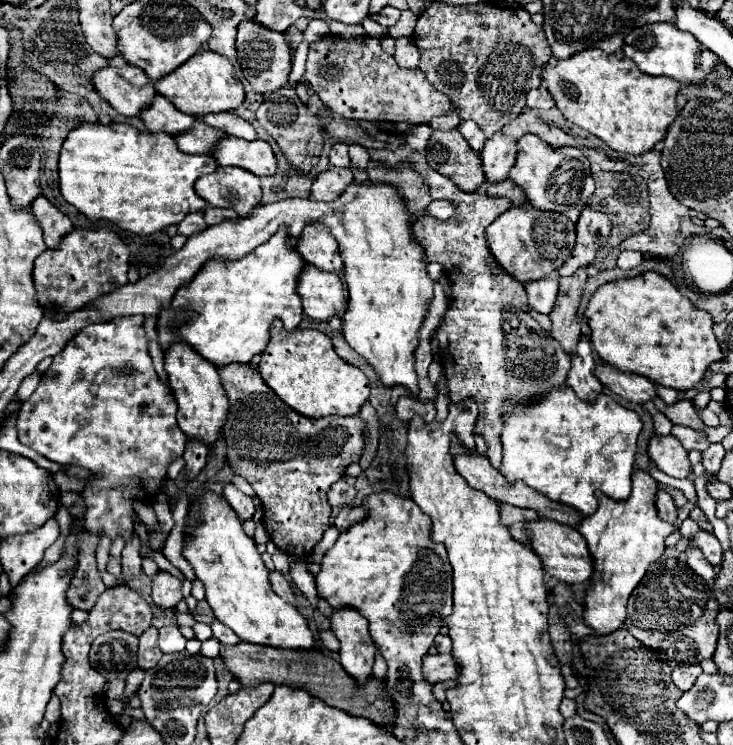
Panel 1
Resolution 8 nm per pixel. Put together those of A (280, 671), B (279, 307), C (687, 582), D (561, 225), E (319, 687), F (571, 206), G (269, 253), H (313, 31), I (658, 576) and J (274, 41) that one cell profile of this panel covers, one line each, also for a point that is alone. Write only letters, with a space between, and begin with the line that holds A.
A E
B G
C I
D
F
H
J

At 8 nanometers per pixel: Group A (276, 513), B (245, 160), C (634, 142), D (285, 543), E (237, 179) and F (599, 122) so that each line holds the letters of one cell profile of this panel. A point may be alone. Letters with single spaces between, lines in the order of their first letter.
A D
B
C F
E

